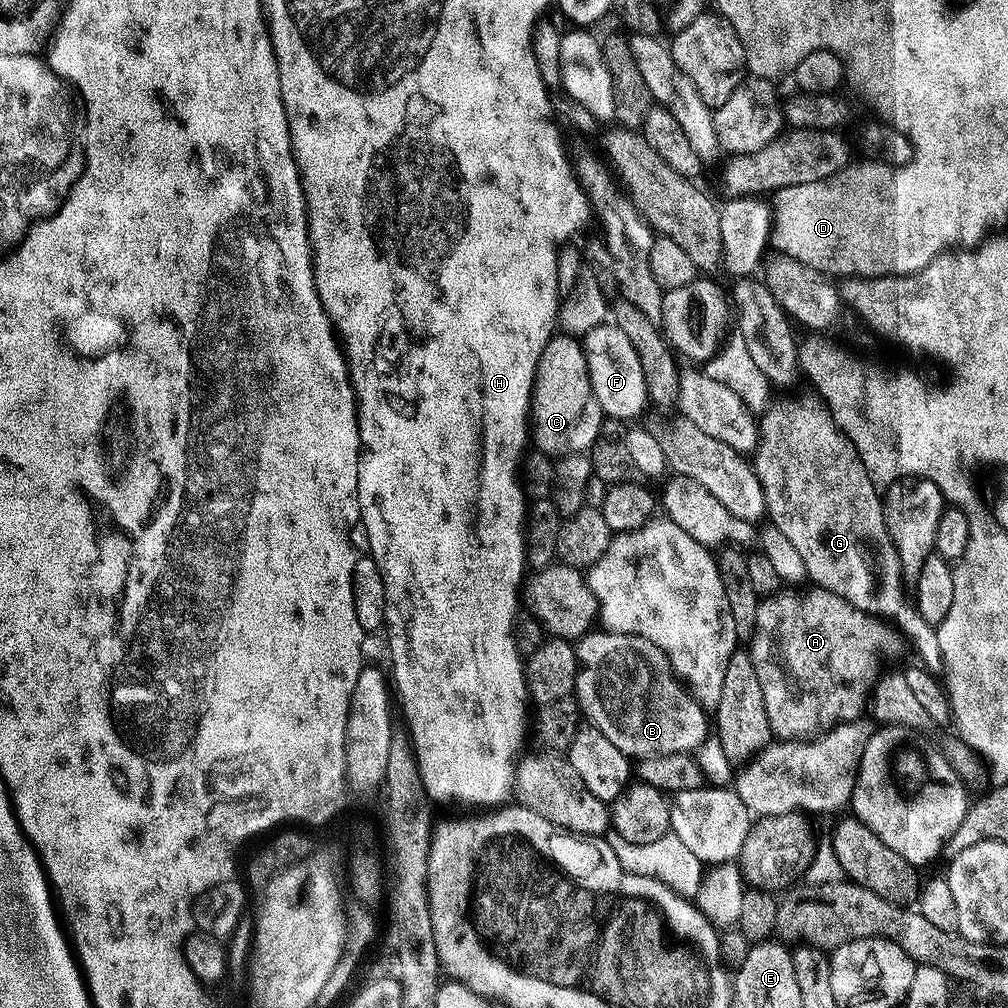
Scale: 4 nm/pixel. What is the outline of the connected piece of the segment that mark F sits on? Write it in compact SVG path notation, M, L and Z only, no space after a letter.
M605 322L602 326L594 326L590 334L582 337L586 366L590 386L594 390L594 398L598 398L598 406L605 417L632 422L635 416L649 407L647 379L643 377L642 364L639 362L638 351L623 333L616 322Z

